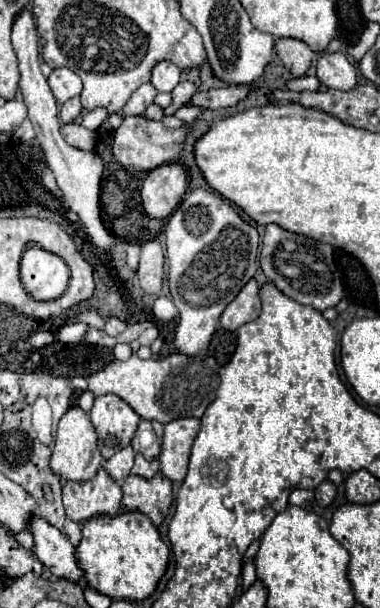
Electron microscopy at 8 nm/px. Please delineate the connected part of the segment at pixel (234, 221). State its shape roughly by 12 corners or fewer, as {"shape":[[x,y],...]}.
{"shape":[[211,189],[165,223],[175,347],[207,349],[259,235]]}

